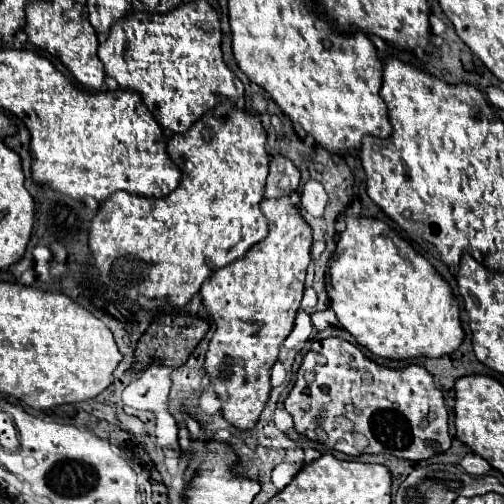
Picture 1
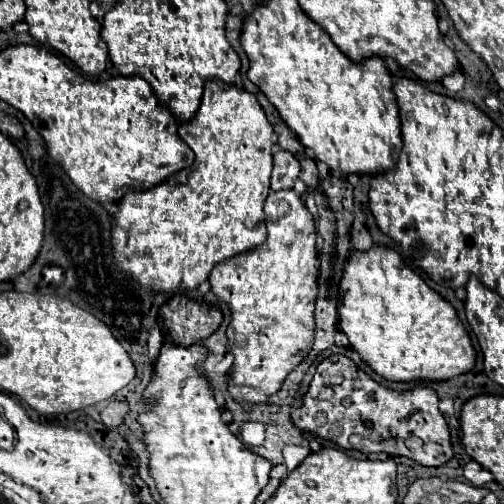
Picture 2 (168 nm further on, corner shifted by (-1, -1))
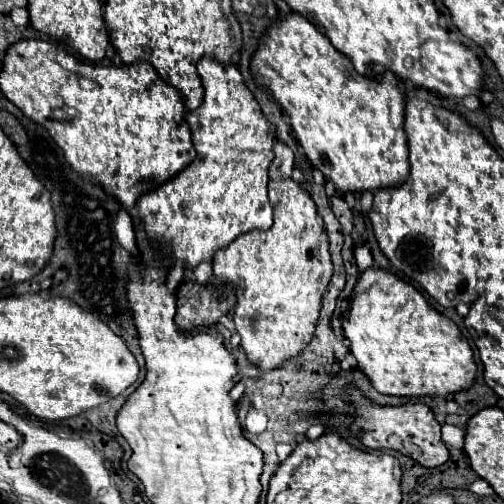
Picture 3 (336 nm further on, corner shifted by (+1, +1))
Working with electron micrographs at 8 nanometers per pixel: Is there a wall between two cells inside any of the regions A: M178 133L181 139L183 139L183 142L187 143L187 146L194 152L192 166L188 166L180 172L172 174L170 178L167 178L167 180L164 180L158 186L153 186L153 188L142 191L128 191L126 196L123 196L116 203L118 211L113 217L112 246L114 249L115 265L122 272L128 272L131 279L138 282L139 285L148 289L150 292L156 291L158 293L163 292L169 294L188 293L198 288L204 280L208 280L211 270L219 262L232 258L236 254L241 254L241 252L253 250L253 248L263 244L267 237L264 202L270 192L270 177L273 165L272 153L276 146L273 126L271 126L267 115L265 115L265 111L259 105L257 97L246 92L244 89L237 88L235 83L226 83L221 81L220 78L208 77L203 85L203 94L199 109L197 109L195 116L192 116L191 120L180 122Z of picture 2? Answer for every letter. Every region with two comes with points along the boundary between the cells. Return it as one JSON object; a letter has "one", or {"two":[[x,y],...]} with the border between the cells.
{"A":"one"}

